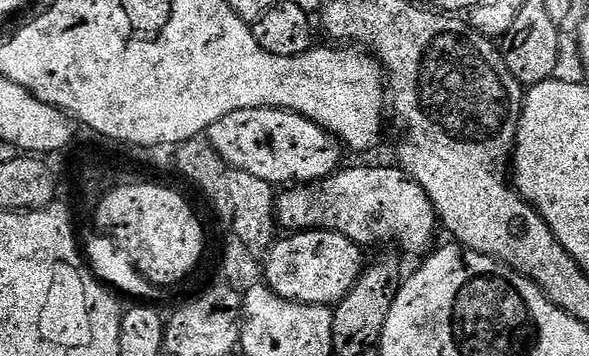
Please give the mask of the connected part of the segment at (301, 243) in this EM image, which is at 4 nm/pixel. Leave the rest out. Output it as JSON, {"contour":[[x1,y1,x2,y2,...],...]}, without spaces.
{"contour":[[297,231,280,239,268,251,268,260,262,263,262,275,269,287,286,299,299,303,336,305,354,287,365,266,361,244,347,239,340,231]]}

